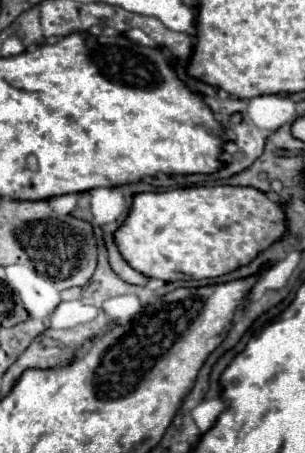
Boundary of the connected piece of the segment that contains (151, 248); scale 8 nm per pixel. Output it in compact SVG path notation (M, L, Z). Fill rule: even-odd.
M194 186L136 194L132 212L116 232L116 242L124 260L150 278L204 280L248 266L286 230L284 208L256 188Z

